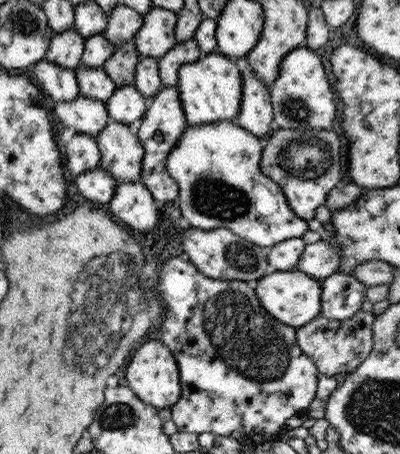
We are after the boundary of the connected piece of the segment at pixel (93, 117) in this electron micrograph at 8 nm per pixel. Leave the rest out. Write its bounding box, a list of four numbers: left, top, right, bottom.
[52,96,110,137]

